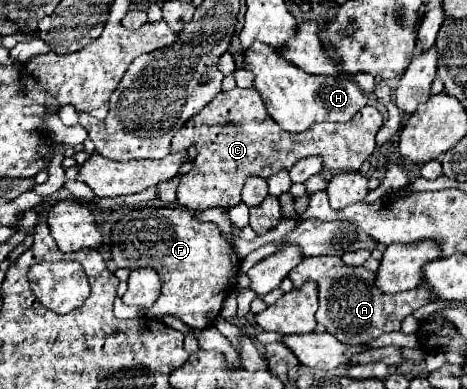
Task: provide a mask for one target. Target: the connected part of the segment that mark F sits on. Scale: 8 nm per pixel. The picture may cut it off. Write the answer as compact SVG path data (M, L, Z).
M185 207L129 211L113 227L113 261L119 267L151 267L161 277L161 295L145 311L151 319L163 321L171 315L193 329L205 329L219 317L225 297L237 285L239 257L233 245L221 237L215 223L203 223Z

